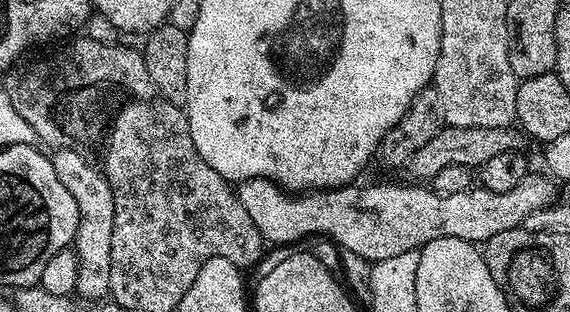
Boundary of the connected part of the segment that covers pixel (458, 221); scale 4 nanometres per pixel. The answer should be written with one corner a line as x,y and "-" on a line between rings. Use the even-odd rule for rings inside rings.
525,176
523,182
507,190
507,194
495,194
486,188
472,186
450,195
437,194
432,187
418,186
413,182
373,184
370,188
346,186
290,194
271,180
255,178
240,185
239,195
259,234
270,245
293,244
304,236
318,236
332,240
348,255
350,252
361,260
376,262
418,251
435,238
484,242
495,234
503,234
503,230
522,227
531,214
554,203
554,181
545,176

